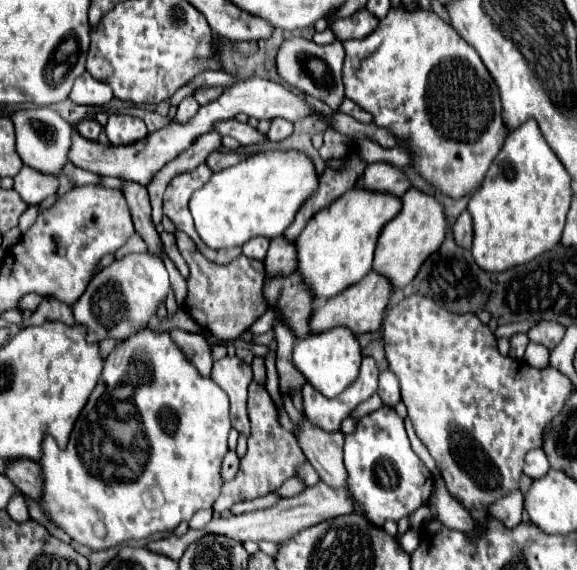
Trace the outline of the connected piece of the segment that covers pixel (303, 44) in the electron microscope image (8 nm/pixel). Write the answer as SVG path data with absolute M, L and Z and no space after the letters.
M291 38L291 40L283 42L283 46L277 54L277 70L279 70L281 78L285 78L291 86L301 88L309 96L323 100L333 110L337 110L343 100L343 80L341 80L343 58L345 58L345 50L343 50L341 42L319 46L305 38Z

